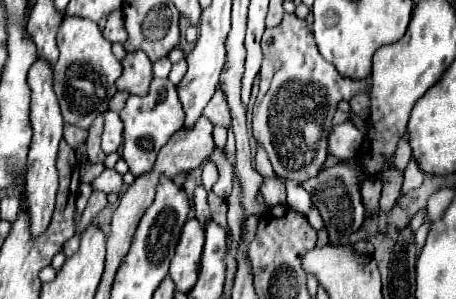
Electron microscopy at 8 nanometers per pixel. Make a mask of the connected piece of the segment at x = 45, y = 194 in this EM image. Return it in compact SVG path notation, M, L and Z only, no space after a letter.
M37 59L29 69L29 87L31 87L31 125L33 125L33 139L27 155L27 175L25 175L25 205L31 217L31 233L37 237L41 235L49 221L55 207L55 195L59 187L57 175L57 151L59 141L63 137L63 117L59 111L57 95L53 91L53 71L51 65L43 59Z

